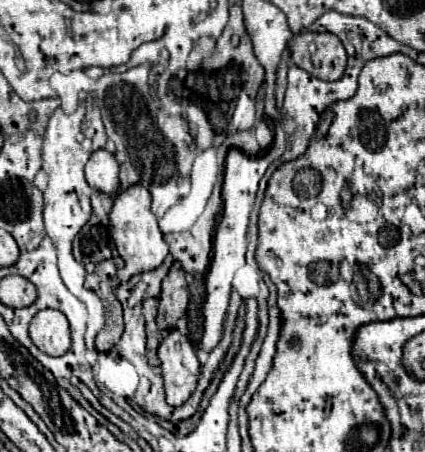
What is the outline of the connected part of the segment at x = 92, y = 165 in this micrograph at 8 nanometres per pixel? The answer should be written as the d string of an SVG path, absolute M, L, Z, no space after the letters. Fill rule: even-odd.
M98 149L92 153L92 157L86 163L86 181L92 189L112 195L120 185L118 171L120 165L116 157L106 149Z

